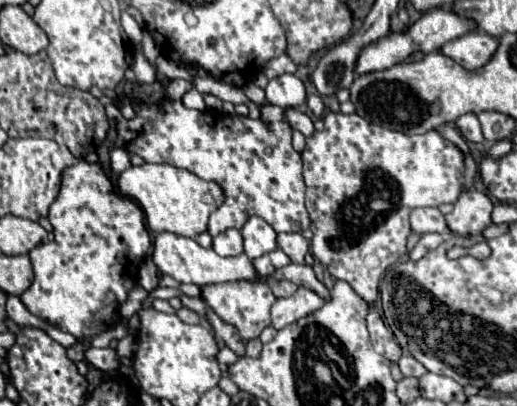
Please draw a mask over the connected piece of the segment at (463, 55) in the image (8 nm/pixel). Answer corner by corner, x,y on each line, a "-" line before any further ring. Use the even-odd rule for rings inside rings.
468,33
462,35
438,49
438,53
454,59
466,69
478,69
490,61
498,43
486,33

